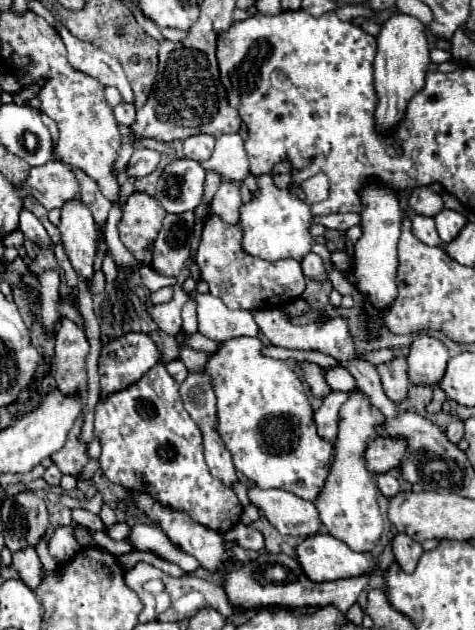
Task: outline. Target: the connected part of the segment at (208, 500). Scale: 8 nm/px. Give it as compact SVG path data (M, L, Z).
M162 363L128 389L98 401L94 435L102 443L100 467L110 481L130 491L150 491L160 503L188 511L194 521L218 533L238 523L242 505L232 489L210 475L202 453L202 433L186 413L178 383Z

